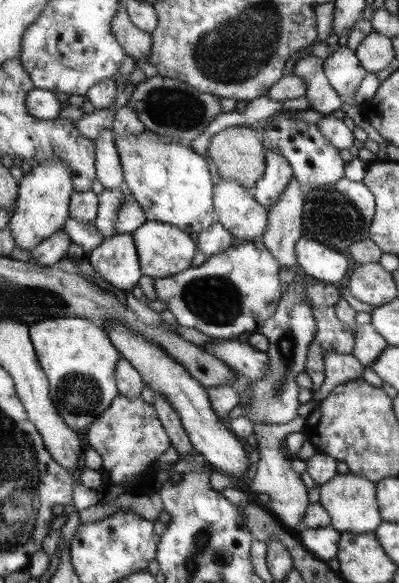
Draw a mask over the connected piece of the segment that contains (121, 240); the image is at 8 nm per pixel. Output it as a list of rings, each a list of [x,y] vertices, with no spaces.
[[[114,234],[86,255],[95,274],[116,289],[131,290],[142,277],[136,243],[131,234]]]

